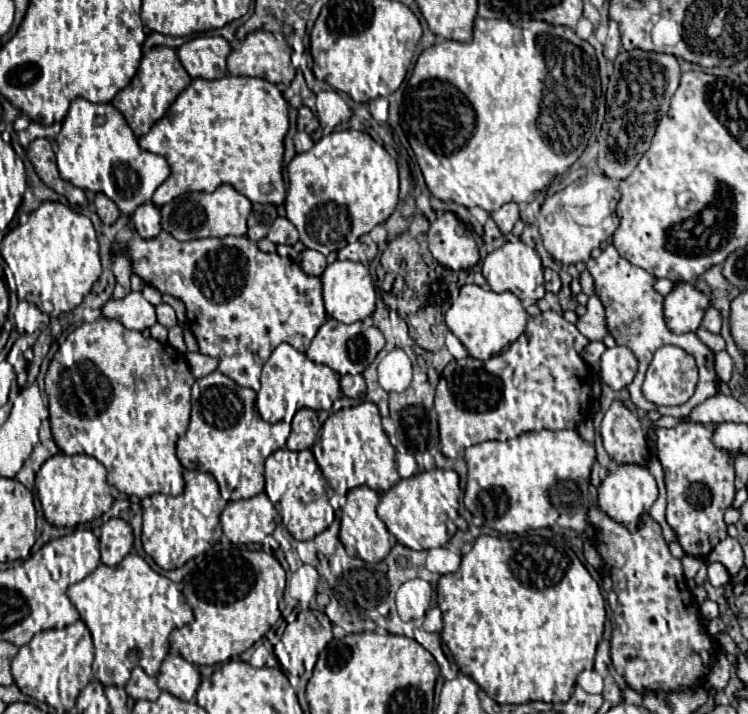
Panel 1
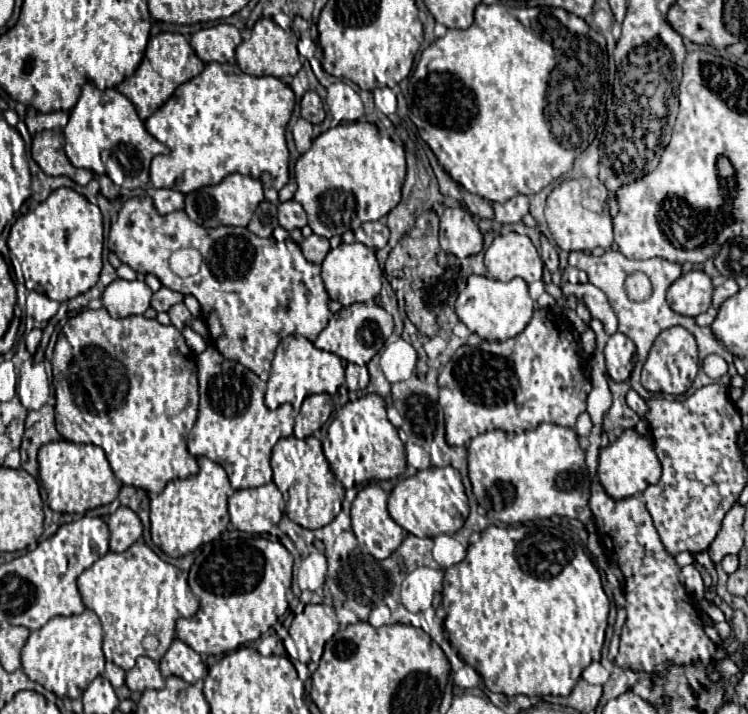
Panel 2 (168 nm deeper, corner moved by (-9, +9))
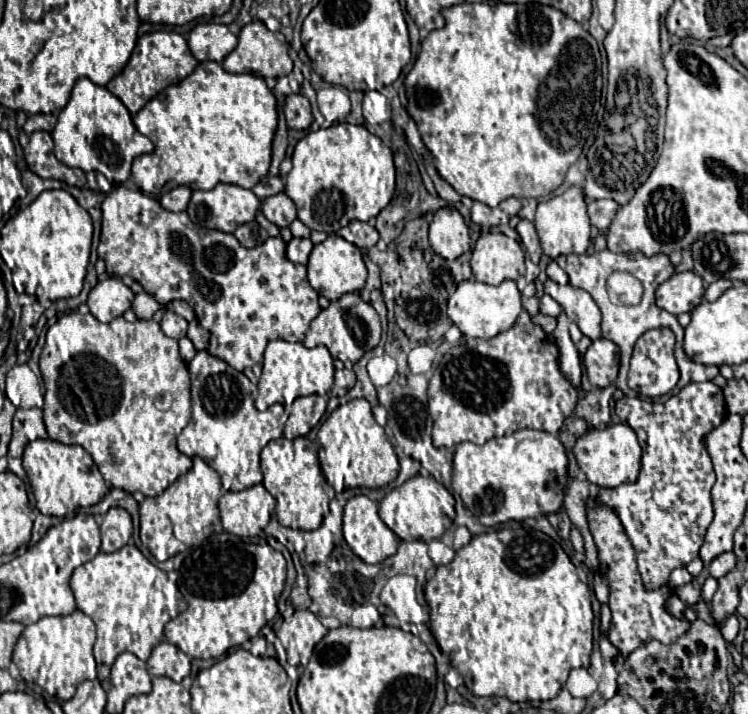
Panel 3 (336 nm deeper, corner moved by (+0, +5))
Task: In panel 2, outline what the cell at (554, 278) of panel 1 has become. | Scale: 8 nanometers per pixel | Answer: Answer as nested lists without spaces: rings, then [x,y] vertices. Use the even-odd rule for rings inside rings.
[[[544,235],[540,239],[540,257],[542,257],[544,265],[550,269],[550,273],[558,271],[558,251],[556,251],[556,247]]]

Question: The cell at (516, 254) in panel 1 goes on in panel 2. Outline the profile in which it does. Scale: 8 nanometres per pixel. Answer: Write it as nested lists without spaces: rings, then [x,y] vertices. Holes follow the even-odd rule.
[[[498,235],[484,253],[486,273],[498,281],[522,277],[526,283],[542,279],[542,259],[528,235]]]

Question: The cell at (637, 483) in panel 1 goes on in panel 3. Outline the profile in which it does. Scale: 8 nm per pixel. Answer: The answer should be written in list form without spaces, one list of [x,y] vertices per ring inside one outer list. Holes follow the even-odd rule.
[[[609,425],[603,431],[587,431],[581,439],[577,439],[573,453],[581,471],[587,475],[587,481],[601,489],[613,489],[617,485],[637,481],[637,473],[641,469],[641,445],[629,425]]]

